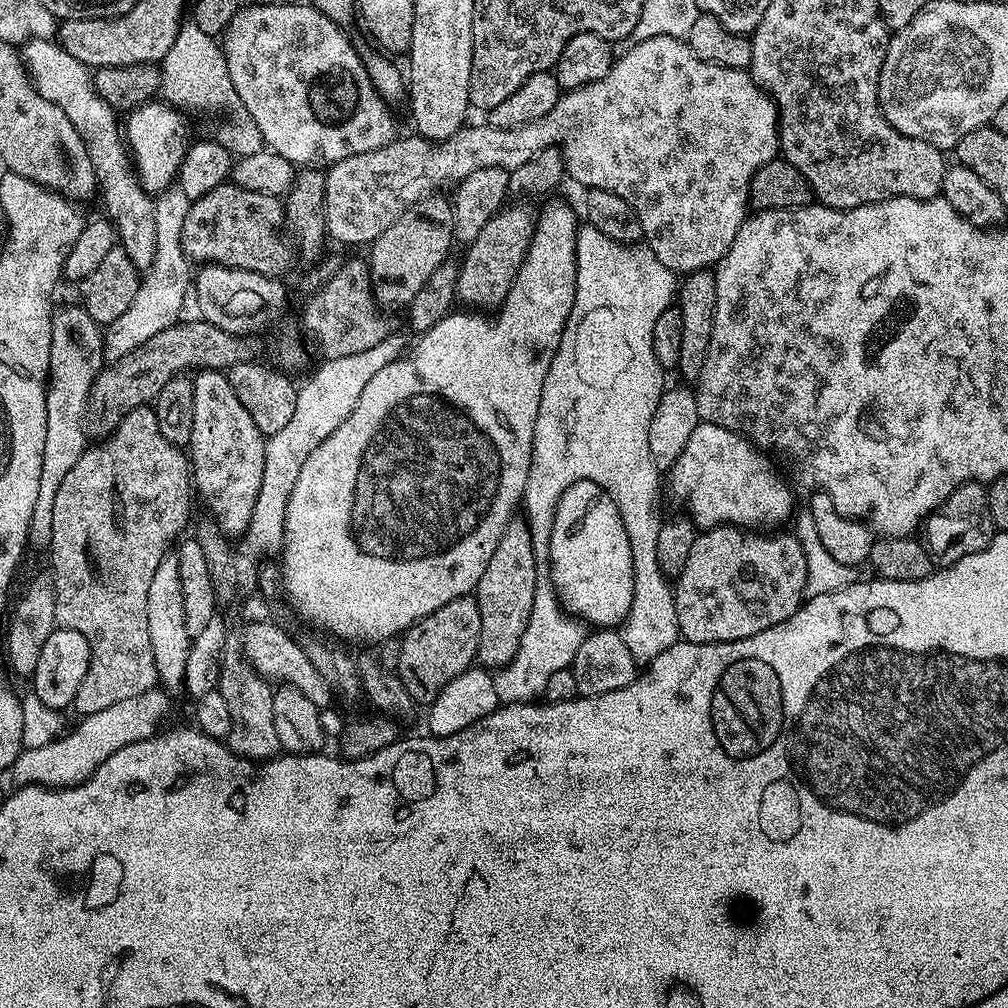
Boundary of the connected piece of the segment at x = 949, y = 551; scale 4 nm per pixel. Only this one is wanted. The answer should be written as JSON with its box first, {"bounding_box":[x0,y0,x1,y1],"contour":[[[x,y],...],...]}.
{"bounding_box":[922,482,994,565],"contour":[[[973,482],[958,486],[954,494],[950,494],[950,498],[946,498],[946,502],[924,521],[923,532],[922,543],[937,565],[956,564],[970,554],[978,554],[978,550],[985,548],[994,535],[985,485]]]}

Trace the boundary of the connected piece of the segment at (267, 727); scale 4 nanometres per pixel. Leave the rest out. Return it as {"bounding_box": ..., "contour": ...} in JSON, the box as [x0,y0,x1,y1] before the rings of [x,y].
{"bounding_box":[218,647,281,762],"contour":[[[225,647],[220,661],[218,690],[230,706],[230,732],[226,737],[228,749],[236,756],[253,762],[272,759],[281,751],[278,733],[274,731],[273,685],[252,669],[252,663],[244,657],[239,647]]]}

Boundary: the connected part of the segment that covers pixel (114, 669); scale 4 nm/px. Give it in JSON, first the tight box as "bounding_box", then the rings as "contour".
{"bounding_box":[52,406,194,718],"contour":[[[152,406],[135,408],[130,410],[118,422],[118,426],[110,435],[103,437],[101,448],[85,447],[84,453],[74,462],[70,474],[62,478],[62,486],[58,486],[58,494],[54,494],[54,518],[52,519],[52,572],[56,597],[54,598],[54,614],[57,625],[61,628],[78,630],[82,638],[90,646],[90,666],[86,670],[86,678],[82,678],[82,686],[78,686],[78,694],[74,694],[74,702],[71,706],[77,717],[83,718],[90,714],[98,714],[98,710],[106,710],[106,706],[117,704],[130,698],[138,698],[138,694],[146,694],[151,688],[157,687],[156,667],[154,666],[154,650],[150,648],[150,630],[146,630],[146,594],[150,591],[150,581],[154,578],[154,569],[158,562],[162,562],[164,556],[169,555],[172,539],[188,524],[188,511],[194,504],[194,486],[190,481],[190,460],[181,449],[176,448],[158,430],[158,418],[156,409]]]}

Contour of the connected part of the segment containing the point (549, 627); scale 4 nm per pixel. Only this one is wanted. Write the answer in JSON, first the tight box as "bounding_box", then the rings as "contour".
{"bounding_box":[492,579,585,704],"contour":[[[537,579],[532,613],[526,622],[526,630],[522,630],[522,642],[514,658],[492,678],[501,702],[523,704],[533,698],[543,697],[547,680],[557,670],[571,668],[574,654],[578,654],[578,646],[582,646],[585,635],[585,625],[562,607],[551,579]]]}

